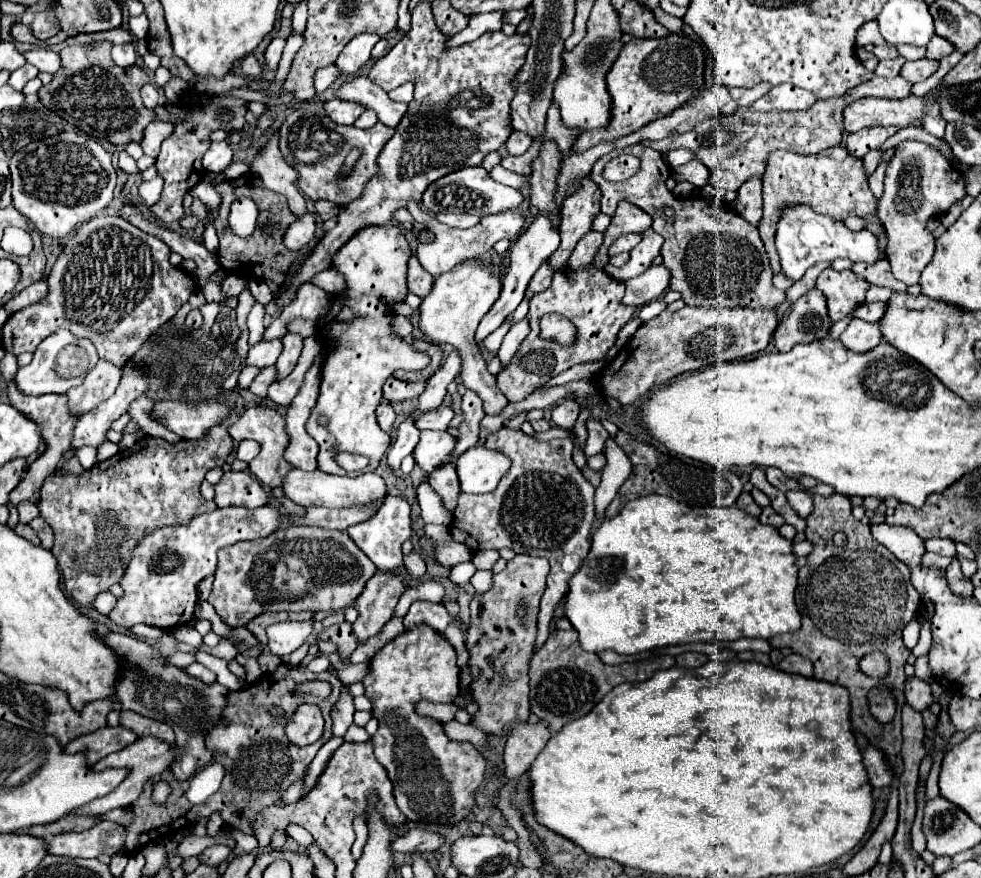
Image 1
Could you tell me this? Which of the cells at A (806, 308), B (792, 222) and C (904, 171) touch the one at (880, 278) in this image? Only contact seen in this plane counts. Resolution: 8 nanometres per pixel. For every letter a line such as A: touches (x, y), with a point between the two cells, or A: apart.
A: apart
B: touches (869, 263)
C: touches (893, 274)

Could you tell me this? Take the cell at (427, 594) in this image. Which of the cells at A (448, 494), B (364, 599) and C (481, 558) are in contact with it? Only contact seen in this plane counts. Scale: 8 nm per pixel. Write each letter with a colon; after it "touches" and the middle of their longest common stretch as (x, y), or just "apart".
A: apart
B: touches (400, 599)
C: apart

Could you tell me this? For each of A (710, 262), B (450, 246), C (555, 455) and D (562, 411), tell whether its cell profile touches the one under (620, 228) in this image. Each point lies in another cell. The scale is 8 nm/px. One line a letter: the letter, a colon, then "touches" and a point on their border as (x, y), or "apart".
A: touches (636, 206)
B: apart
C: apart
D: apart

